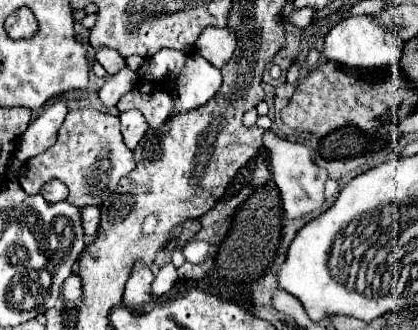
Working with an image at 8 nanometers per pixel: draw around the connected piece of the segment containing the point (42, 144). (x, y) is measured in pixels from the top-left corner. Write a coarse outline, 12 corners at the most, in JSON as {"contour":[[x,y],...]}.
{"contour":[[46,107],[16,139],[16,159],[28,161],[56,143],[68,109]]}

